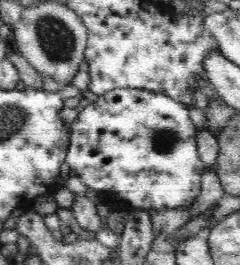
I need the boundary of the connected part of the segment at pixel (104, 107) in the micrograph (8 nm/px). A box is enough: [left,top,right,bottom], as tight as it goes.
[65,89,204,214]

